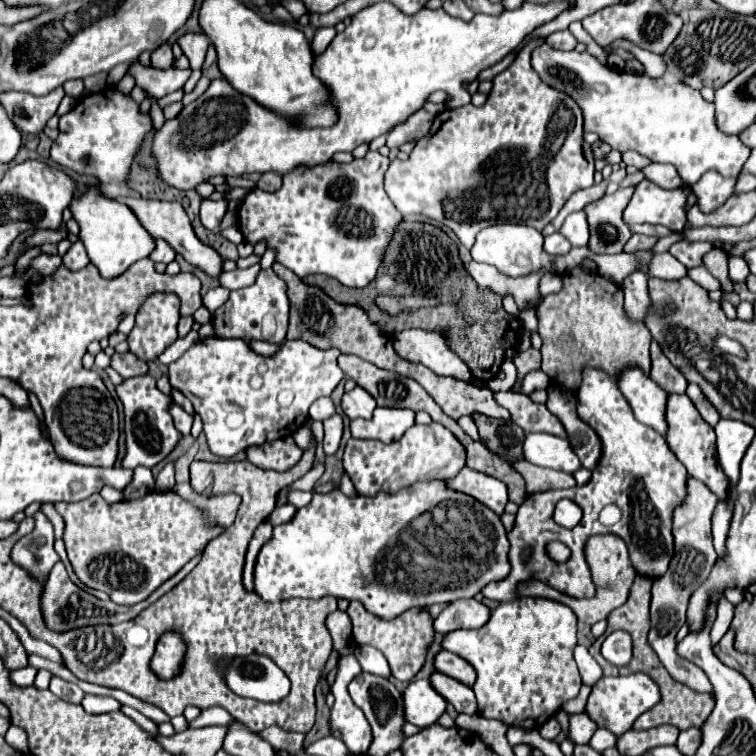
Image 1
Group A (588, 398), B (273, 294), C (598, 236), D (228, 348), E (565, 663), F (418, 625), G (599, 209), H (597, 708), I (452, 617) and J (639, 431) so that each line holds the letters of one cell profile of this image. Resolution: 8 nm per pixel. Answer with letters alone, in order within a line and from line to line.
A J
B
C G
D
E
F
H
I

